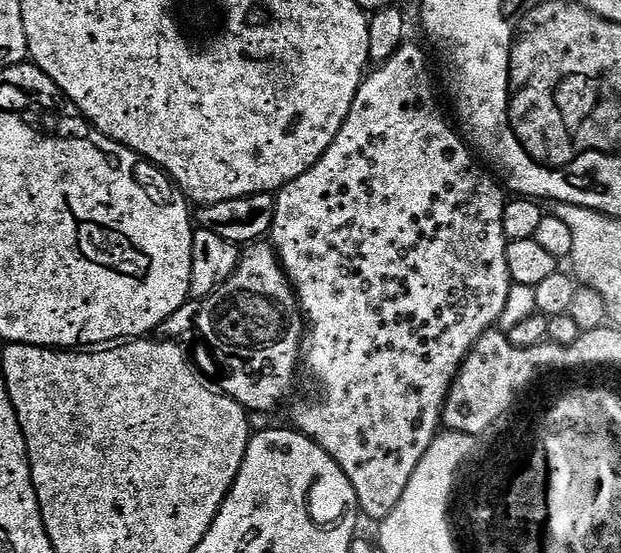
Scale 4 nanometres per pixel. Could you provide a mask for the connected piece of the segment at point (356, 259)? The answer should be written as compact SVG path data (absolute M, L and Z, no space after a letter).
M403 43L392 55L392 59L377 66L363 80L348 119L319 161L304 171L304 175L292 179L283 189L277 190L274 218L268 234L269 244L274 246L278 261L294 287L294 296L298 298L305 320L304 365L306 363L311 379L322 392L322 397L315 401L296 402L290 409L289 424L315 441L342 468L356 491L359 510L363 514L366 512L374 523L382 522L396 507L396 503L400 503L400 495L404 495L404 487L408 487L412 471L416 471L420 459L424 459L424 451L428 451L440 432L442 408L446 406L446 397L452 383L458 378L458 368L466 362L466 356L474 350L474 344L497 326L504 305L508 303L508 291L512 284L506 254L508 242L504 235L507 194L503 186L476 160L461 132L446 122L438 106L438 97L434 94L434 81L430 78L426 53L420 46L410 44Z

